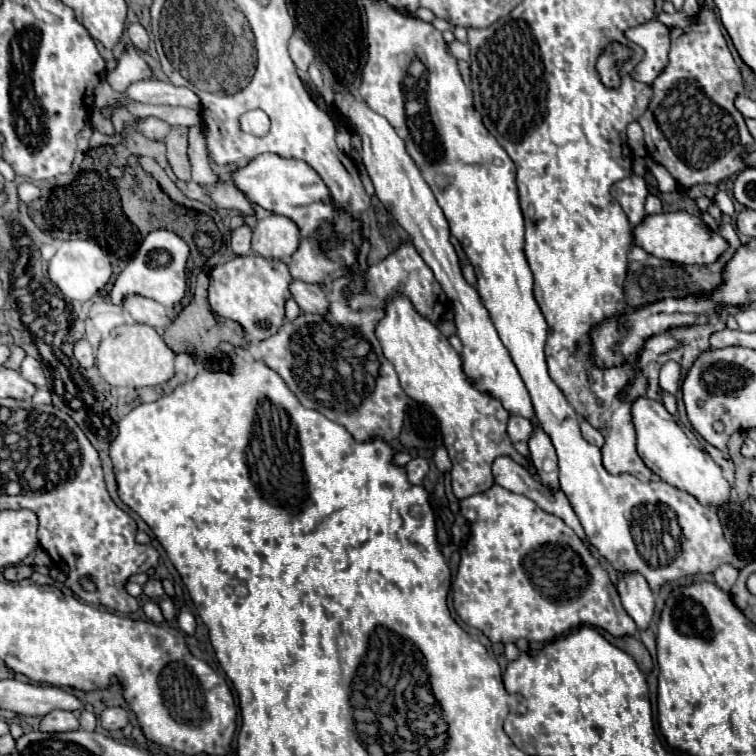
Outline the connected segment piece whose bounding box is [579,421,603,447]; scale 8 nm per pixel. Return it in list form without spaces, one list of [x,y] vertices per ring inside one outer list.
[[[581,421],[579,429],[581,429],[581,435],[583,435],[589,443],[593,443],[593,445],[597,445],[597,447],[603,445],[603,435],[601,435],[595,427],[591,427],[587,421]]]

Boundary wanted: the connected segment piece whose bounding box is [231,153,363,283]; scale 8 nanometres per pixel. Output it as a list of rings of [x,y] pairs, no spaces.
[[[263,153],[251,159],[245,167],[231,173],[233,185],[253,203],[263,209],[289,217],[301,229],[301,245],[293,253],[289,271],[295,279],[305,283],[321,283],[329,273],[353,267],[363,245],[361,223],[349,213],[337,211],[331,201],[331,193],[321,177],[299,159],[285,159],[275,153]]]

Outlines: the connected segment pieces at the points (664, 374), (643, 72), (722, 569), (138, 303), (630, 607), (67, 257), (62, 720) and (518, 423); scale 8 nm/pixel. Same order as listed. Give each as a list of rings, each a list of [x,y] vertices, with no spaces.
[[[669,361],[661,367],[661,375],[659,375],[659,387],[663,393],[669,393],[669,395],[675,395],[677,389],[679,389],[679,379],[681,379],[681,373],[679,373],[679,363],[675,361]]]
[[[651,19],[643,25],[627,29],[625,37],[645,51],[643,61],[633,67],[631,79],[651,85],[669,63],[669,29],[659,19]]]
[[[723,563],[723,565],[719,565],[719,567],[715,569],[713,579],[715,579],[715,583],[717,583],[719,589],[723,589],[725,593],[729,593],[731,587],[733,587],[733,583],[737,581],[737,573],[739,573],[739,571],[737,571],[733,565]]]
[[[131,295],[131,297],[127,297],[123,301],[123,307],[139,323],[147,323],[147,325],[151,325],[155,329],[165,329],[165,327],[171,325],[169,311],[163,305],[159,305],[157,301],[153,301],[153,299]]]
[[[631,573],[631,575],[625,575],[619,579],[617,591],[619,591],[621,603],[627,611],[627,615],[635,621],[639,631],[645,631],[651,625],[653,611],[655,611],[653,593],[651,593],[647,581],[641,575]]]
[[[71,239],[63,241],[53,259],[47,265],[49,279],[61,289],[61,293],[73,301],[89,301],[95,297],[111,277],[111,263],[107,253],[93,241],[85,239]]]
[[[51,711],[41,721],[41,731],[55,733],[55,731],[75,731],[79,729],[79,721],[71,711]]]
[[[517,415],[509,417],[507,435],[511,441],[527,441],[531,437],[531,431],[533,431],[533,425],[525,417],[517,417]]]

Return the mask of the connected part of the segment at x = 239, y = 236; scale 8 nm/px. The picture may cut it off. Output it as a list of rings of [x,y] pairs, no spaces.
[[[247,225],[237,227],[231,233],[229,243],[231,243],[231,249],[235,255],[247,255],[251,251],[251,229]]]

